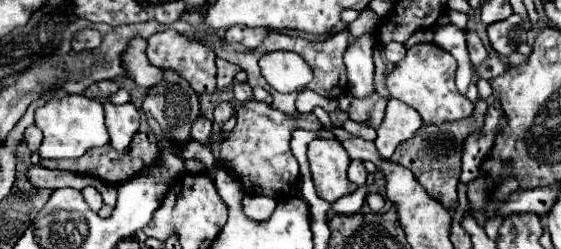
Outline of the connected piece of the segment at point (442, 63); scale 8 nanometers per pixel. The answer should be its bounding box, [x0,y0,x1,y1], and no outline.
[387,44,473,124]

